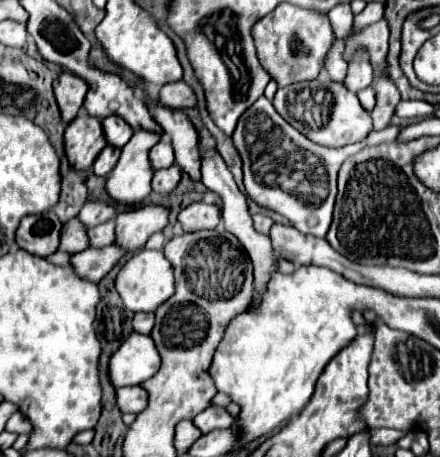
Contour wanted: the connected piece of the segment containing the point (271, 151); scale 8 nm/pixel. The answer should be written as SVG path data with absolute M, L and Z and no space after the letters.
M261 96L247 112L239 118L233 132L233 146L243 160L243 184L253 202L261 208L269 208L285 216L299 232L311 234L315 238L325 238L331 226L333 204L337 194L337 172L341 164L357 154L361 148L381 142L393 142L399 134L397 126L387 126L377 132L371 130L365 140L347 144L343 148L327 148L307 140L301 132L291 128L271 106L271 102Z

